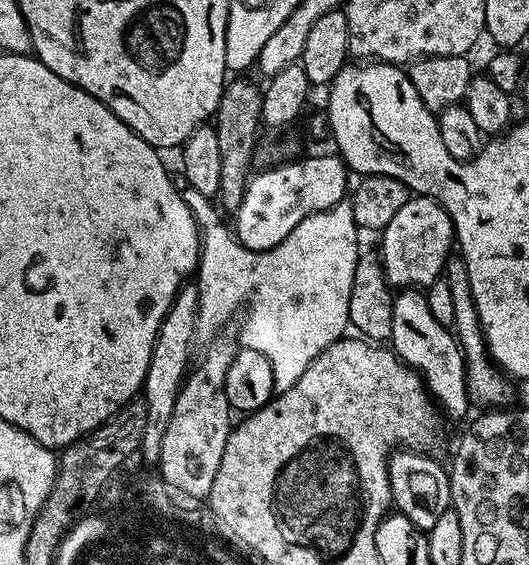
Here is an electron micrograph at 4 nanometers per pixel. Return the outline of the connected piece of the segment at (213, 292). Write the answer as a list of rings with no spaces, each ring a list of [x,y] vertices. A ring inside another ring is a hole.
[[[190,187],[182,190],[185,203],[189,207],[189,211],[193,215],[196,227],[199,228],[199,235],[201,244],[199,246],[199,268],[197,270],[197,288],[199,291],[199,311],[197,313],[197,327],[195,328],[196,334],[200,338],[207,337],[206,339],[214,339],[224,332],[223,329],[231,321],[231,316],[238,311],[242,305],[247,305],[247,314],[243,317],[243,341],[242,344],[246,348],[253,351],[261,351],[261,355],[265,355],[265,359],[270,357],[283,357],[283,367],[287,369],[305,369],[309,367],[309,363],[313,363],[313,359],[317,359],[317,355],[321,355],[321,351],[327,349],[335,341],[340,340],[348,332],[349,329],[349,291],[353,287],[353,271],[357,267],[357,259],[361,252],[359,246],[360,230],[355,224],[353,219],[353,211],[351,210],[350,200],[344,199],[339,204],[329,207],[327,210],[319,210],[316,213],[309,215],[303,219],[301,223],[294,227],[293,231],[289,232],[288,237],[271,250],[265,250],[263,253],[257,251],[247,250],[245,246],[238,241],[234,232],[222,221],[224,218],[221,216],[221,210],[212,198],[201,195],[197,191],[193,191]]]

